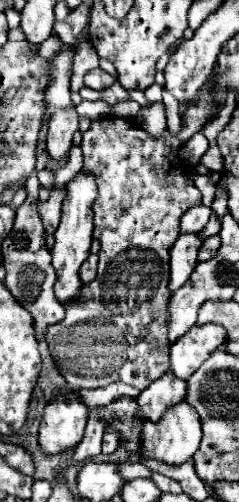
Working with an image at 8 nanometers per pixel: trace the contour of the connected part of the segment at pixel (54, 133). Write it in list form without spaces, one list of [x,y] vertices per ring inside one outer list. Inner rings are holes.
[[[56,113],[52,121],[48,121],[48,143],[46,151],[52,161],[66,161],[70,147],[72,147],[72,137],[78,131],[78,113]]]

